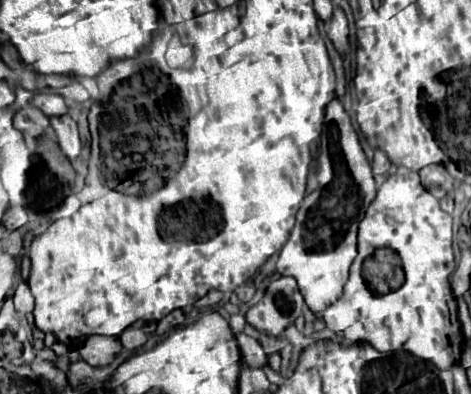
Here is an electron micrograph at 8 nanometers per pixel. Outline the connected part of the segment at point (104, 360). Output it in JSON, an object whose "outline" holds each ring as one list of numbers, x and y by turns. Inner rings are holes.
{"outline":[[92,335,86,339,82,349,78,351,80,357,92,365,92,367,104,367,114,361,114,357,120,353,122,345,118,337,102,337,102,335]]}

